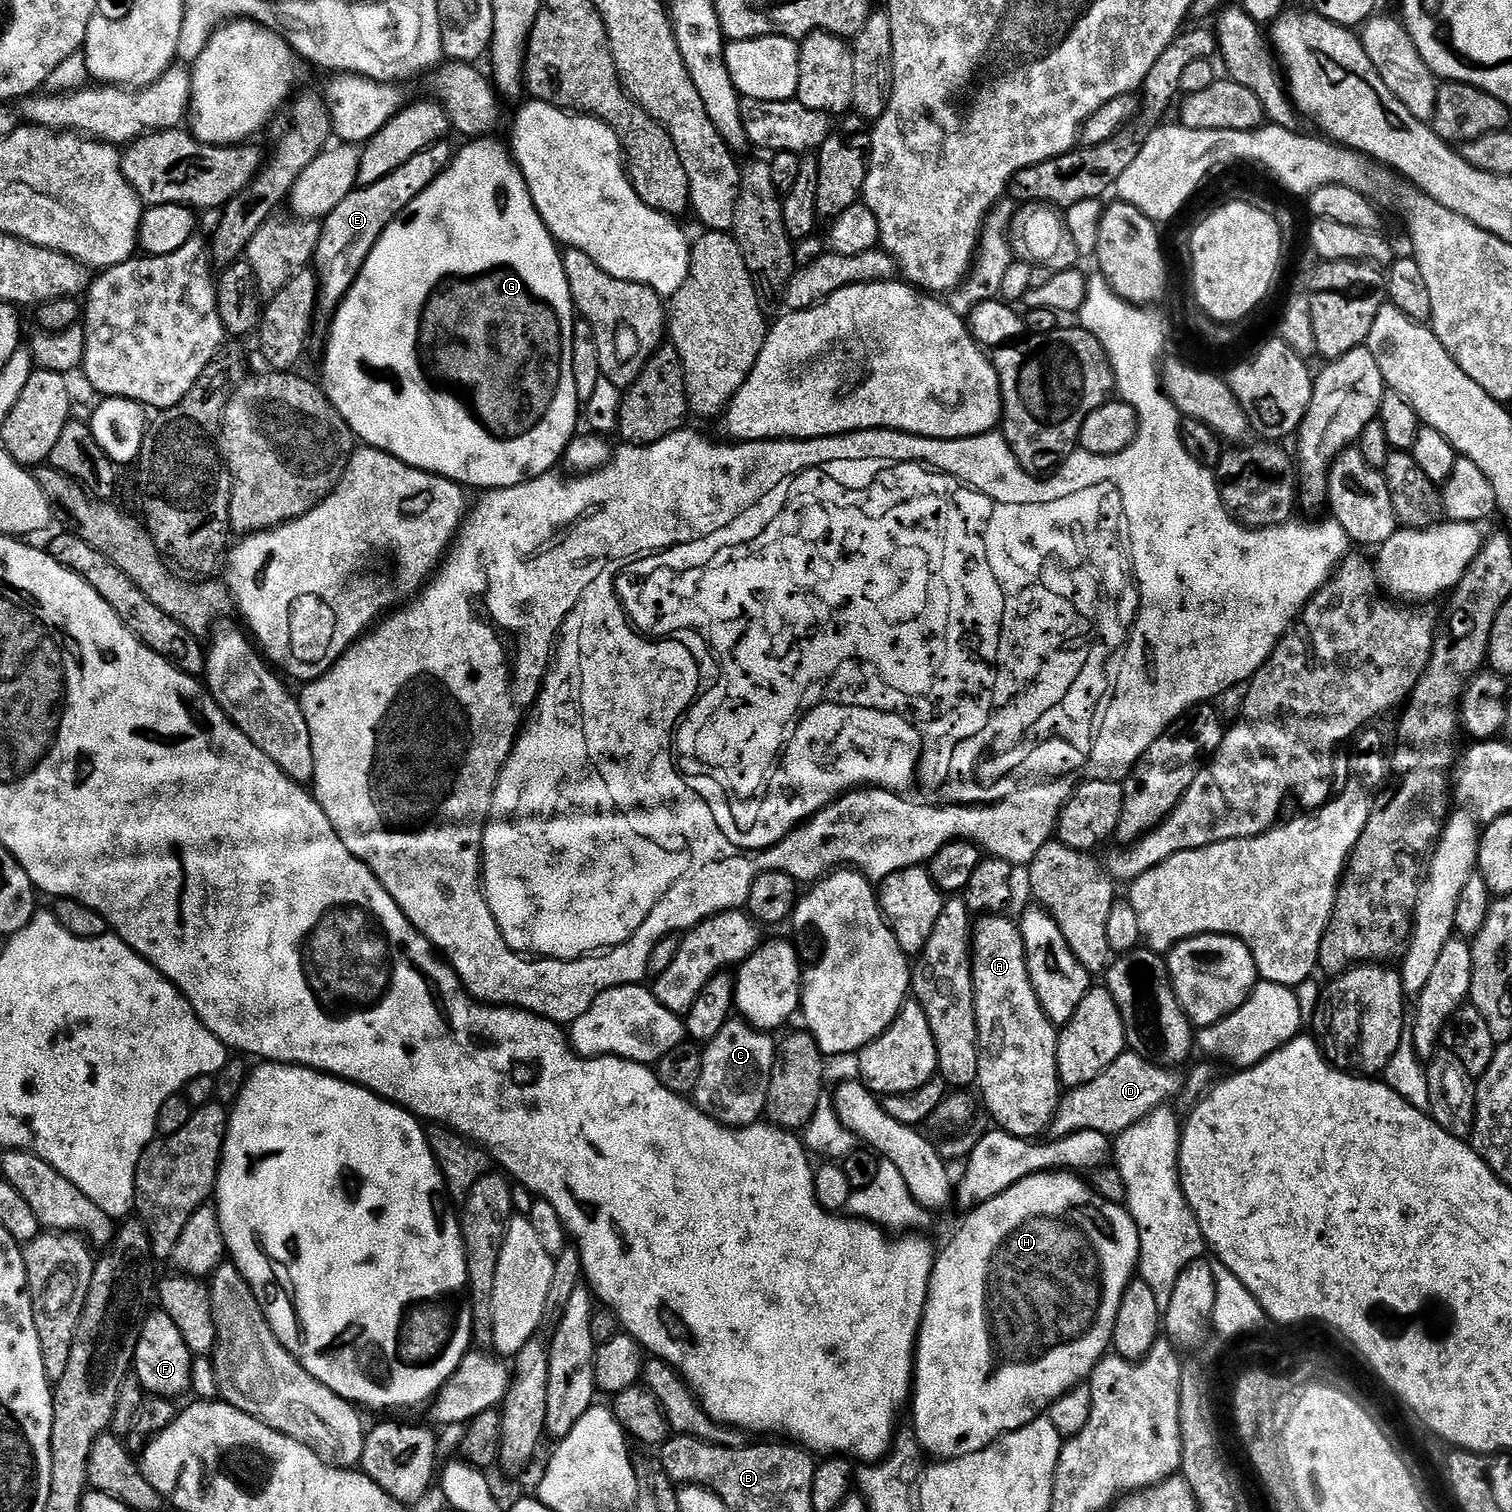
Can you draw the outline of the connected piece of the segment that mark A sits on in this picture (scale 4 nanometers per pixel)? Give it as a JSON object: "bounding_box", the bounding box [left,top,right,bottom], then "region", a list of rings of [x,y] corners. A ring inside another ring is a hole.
{"bounding_box":[971,914,1062,1140],"region":[[[1008,914],[981,915],[971,929],[971,959],[980,1051],[977,1072],[980,1096],[989,1114],[996,1119],[995,1127],[999,1131],[1023,1140],[1043,1137],[1051,1129],[1062,1097],[1056,1045],[1058,1028],[1046,1018],[1030,982],[1019,923],[1011,920]]]}

